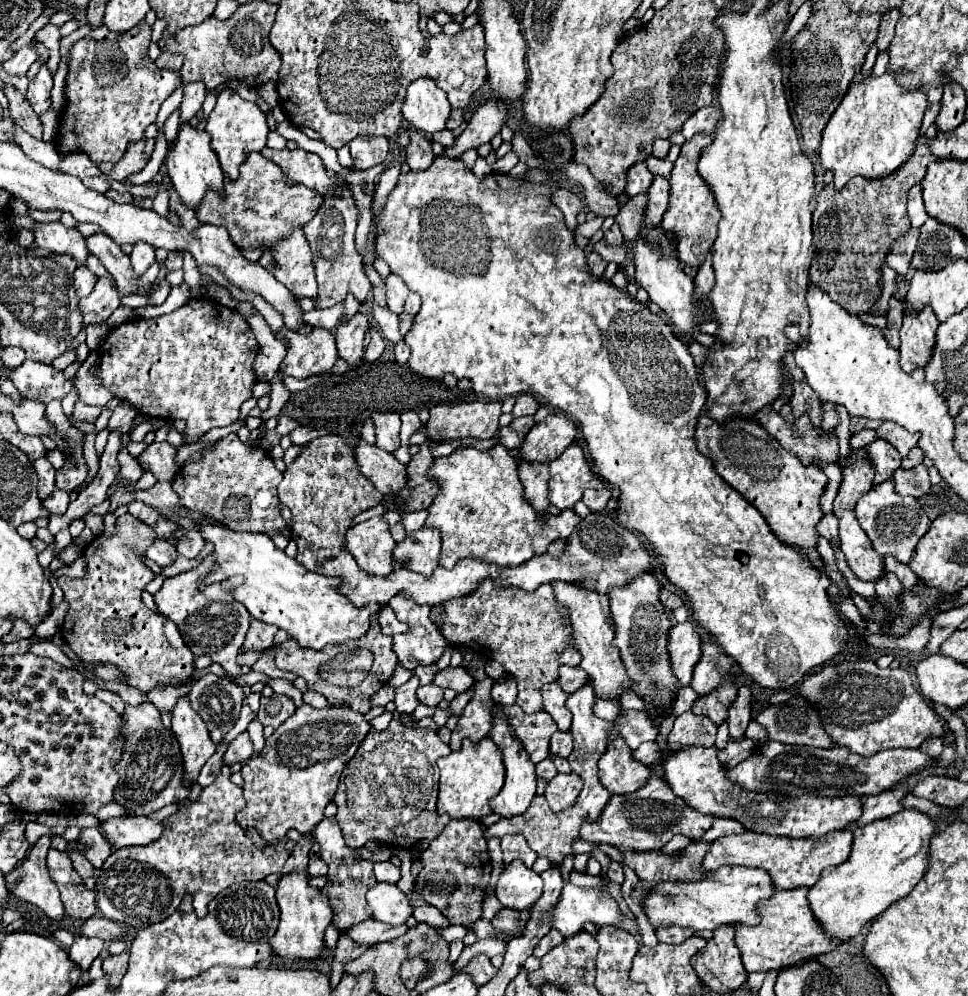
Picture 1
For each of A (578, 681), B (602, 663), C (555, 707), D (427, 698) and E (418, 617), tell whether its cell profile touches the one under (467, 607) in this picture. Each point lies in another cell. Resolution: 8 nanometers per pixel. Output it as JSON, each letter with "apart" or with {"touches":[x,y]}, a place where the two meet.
{"A":{"touches":[564,665]},"B":{"touches":[573,639]},"C":{"touches":[541,692]},"D":"apart","E":{"touches":[442,634]}}

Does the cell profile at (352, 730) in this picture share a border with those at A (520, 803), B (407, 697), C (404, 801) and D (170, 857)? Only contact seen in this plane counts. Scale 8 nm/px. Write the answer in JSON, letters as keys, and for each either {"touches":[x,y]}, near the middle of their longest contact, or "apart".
{"A":"apart","B":"apart","C":{"touches":[346,764]},"D":{"touches":[240,811]}}

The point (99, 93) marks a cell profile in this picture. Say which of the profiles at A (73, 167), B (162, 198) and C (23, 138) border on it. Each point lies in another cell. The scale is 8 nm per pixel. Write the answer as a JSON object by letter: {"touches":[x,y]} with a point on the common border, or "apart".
{"A":{"touches":[84,154]},"B":"apart","C":{"touches":[57,150]}}

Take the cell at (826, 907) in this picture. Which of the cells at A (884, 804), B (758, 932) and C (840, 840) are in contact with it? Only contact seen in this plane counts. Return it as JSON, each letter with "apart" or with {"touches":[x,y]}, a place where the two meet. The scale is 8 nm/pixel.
{"A":{"touches":[877,821]},"B":{"touches":[818,921]},"C":{"touches":[837,864]}}

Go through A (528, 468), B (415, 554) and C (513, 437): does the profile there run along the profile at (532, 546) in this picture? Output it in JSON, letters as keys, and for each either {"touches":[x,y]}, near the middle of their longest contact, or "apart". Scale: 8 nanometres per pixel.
{"A":{"touches":[524,493]},"B":{"touches":[440,538]},"C":{"touches":[505,446]}}

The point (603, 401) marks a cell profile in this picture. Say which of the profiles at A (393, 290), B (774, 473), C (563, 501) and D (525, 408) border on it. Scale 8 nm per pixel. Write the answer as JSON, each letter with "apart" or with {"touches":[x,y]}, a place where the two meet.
{"A":{"touches":[402,280]},"B":{"touches":[740,493]},"C":{"touches":[596,471]},"D":{"touches":[532,396]}}

